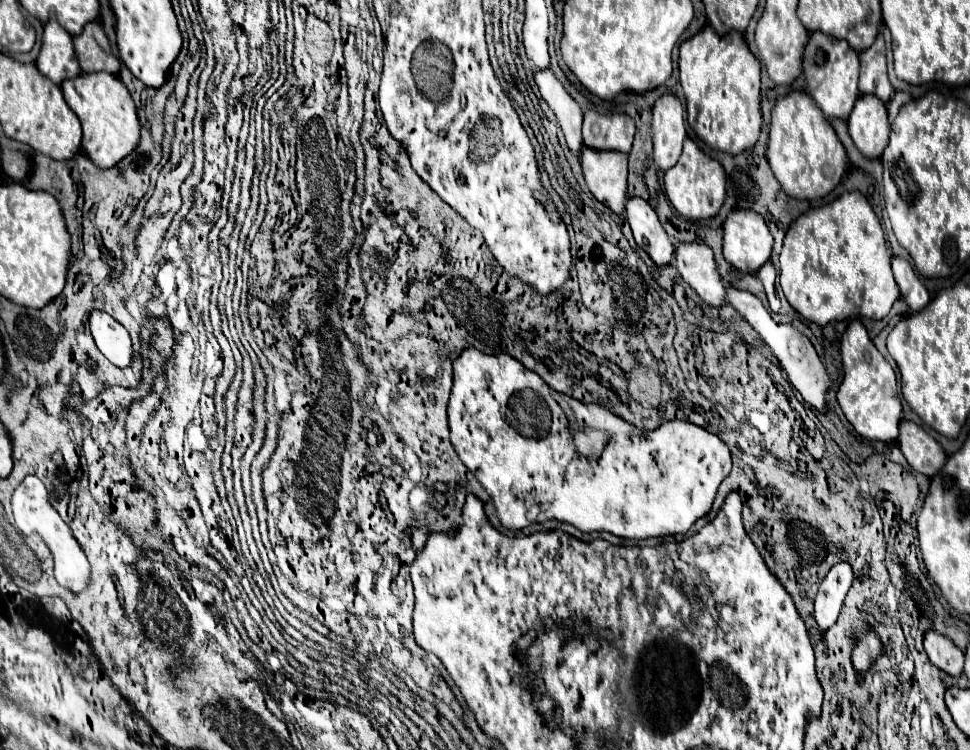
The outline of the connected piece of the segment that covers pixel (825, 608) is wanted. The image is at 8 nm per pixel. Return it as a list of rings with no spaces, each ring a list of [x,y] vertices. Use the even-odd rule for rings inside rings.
[[[849,563],[835,565],[823,579],[819,593],[815,597],[815,619],[821,631],[829,629],[837,621],[845,595],[851,589],[853,581],[855,581],[855,571]]]

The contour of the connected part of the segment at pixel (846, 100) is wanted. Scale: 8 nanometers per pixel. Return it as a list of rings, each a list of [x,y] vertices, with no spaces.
[[[813,31],[809,35],[809,41],[803,51],[801,69],[807,81],[807,93],[813,97],[813,101],[827,119],[847,119],[851,115],[851,109],[859,97],[859,67],[859,53],[851,49],[847,41],[829,37],[823,31]]]

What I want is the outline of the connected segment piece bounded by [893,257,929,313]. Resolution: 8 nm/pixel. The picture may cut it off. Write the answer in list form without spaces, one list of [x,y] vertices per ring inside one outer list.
[[[893,257],[893,275],[901,289],[901,297],[907,301],[913,313],[921,311],[929,303],[929,291],[919,281],[915,269],[903,257]]]

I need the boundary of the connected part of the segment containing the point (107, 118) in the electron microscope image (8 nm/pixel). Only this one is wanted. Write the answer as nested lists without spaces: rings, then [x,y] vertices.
[[[81,73],[61,85],[63,95],[71,111],[83,125],[81,149],[101,169],[113,167],[117,161],[127,157],[139,141],[139,119],[135,105],[129,97],[127,87],[117,75],[111,73]]]

